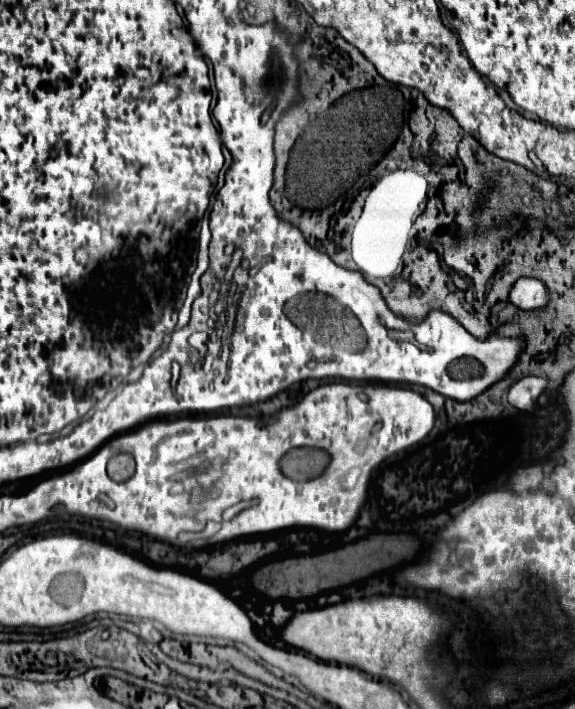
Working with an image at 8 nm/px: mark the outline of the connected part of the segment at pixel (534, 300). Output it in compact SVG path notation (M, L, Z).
M520 278L510 290L510 302L522 310L542 308L548 302L548 292L540 280Z

